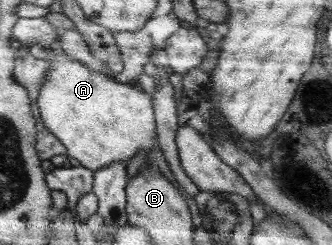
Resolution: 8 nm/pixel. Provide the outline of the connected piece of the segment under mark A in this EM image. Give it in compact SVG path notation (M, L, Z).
M57 45L45 46L45 49L48 51L45 60L49 63L49 79L42 84L38 107L46 129L65 145L67 156L74 157L81 166L95 172L120 160L128 163L139 151L145 150L148 155L153 147L158 147L156 115L153 113L154 105L149 95L92 70L85 62L71 58Z

